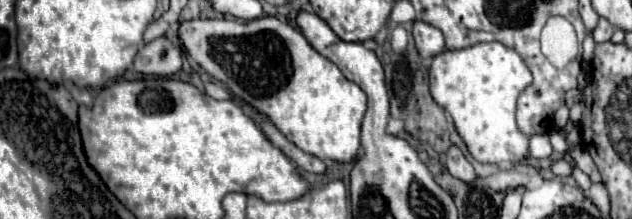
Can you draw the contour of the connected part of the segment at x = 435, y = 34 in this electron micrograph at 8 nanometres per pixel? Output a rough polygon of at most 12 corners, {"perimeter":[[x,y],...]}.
{"perimeter":[[415,22],[413,38],[421,58],[445,50],[443,32]]}

